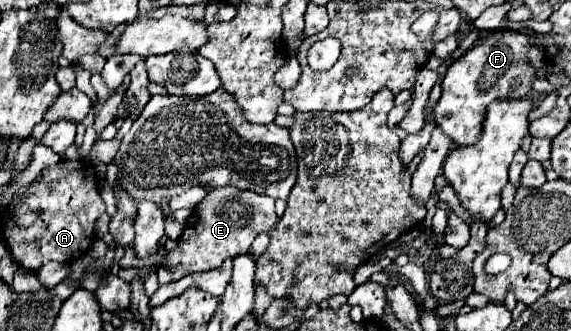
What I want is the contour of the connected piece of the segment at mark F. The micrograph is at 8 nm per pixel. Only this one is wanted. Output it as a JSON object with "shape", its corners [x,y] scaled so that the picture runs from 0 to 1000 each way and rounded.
{"shape":[[[856,97],[835,121],[835,133],[797,181],[776,236],[776,278],[758,326],[765,381],[790,417],[797,441],[832,435],[846,405],[846,363],[853,320],[863,302],[919,296],[930,284],[930,254],[937,242],[937,205],[923,193],[926,115],[905,97]]]}

